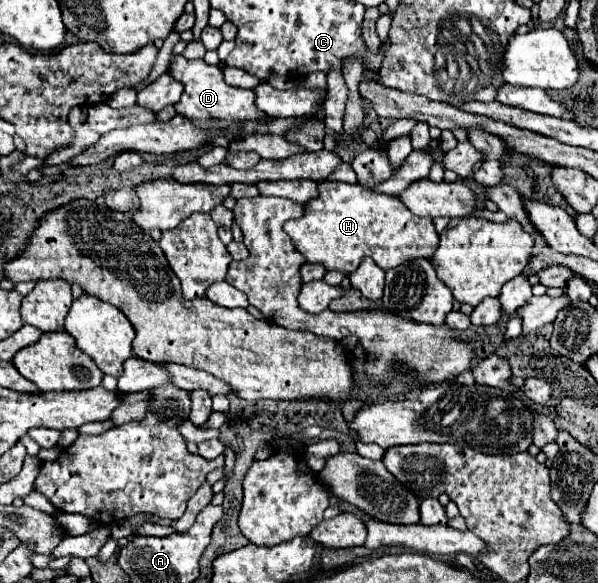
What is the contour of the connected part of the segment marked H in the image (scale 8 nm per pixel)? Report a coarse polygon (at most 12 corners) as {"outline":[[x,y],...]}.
{"outline":[[319,183],[285,223],[309,263],[353,273],[431,259],[431,217],[363,185]]}

